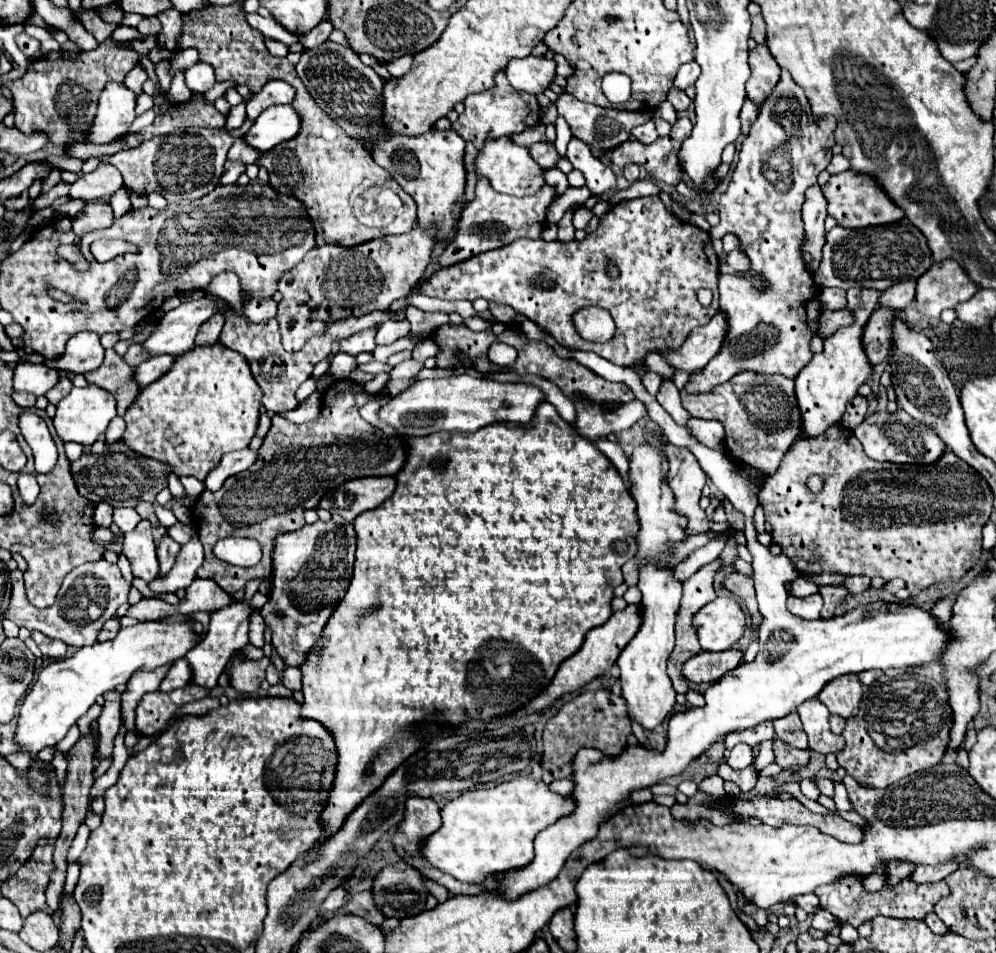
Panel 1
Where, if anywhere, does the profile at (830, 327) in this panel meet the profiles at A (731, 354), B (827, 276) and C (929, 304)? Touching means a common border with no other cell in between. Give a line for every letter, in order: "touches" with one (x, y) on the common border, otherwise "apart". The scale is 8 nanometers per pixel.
A: touches (819, 323)
B: apart
C: apart

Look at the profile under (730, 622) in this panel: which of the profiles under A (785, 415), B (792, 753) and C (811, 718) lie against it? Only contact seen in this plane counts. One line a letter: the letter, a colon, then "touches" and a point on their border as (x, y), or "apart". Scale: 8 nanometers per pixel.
A: apart
B: apart
C: apart

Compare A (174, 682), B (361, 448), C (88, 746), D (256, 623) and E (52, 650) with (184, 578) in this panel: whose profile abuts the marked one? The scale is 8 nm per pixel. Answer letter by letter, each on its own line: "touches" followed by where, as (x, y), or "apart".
A: apart
B: touches (203, 552)
C: apart
D: apart
E: apart

